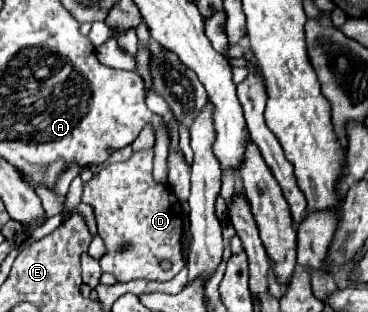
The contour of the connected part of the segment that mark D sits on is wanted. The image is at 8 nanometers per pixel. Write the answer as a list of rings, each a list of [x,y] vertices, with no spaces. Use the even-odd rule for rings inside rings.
[[[153,150],[133,152],[133,156],[127,162],[117,162],[105,166],[95,178],[83,184],[83,202],[91,204],[95,208],[95,220],[99,228],[99,236],[105,242],[105,254],[99,258],[103,272],[111,272],[117,282],[129,282],[129,280],[157,280],[165,282],[171,280],[175,274],[183,270],[183,258],[181,258],[181,234],[183,234],[183,210],[175,194],[171,194],[171,188],[163,188],[153,180]],[[167,260],[171,264],[169,270],[161,268],[161,262]]]

